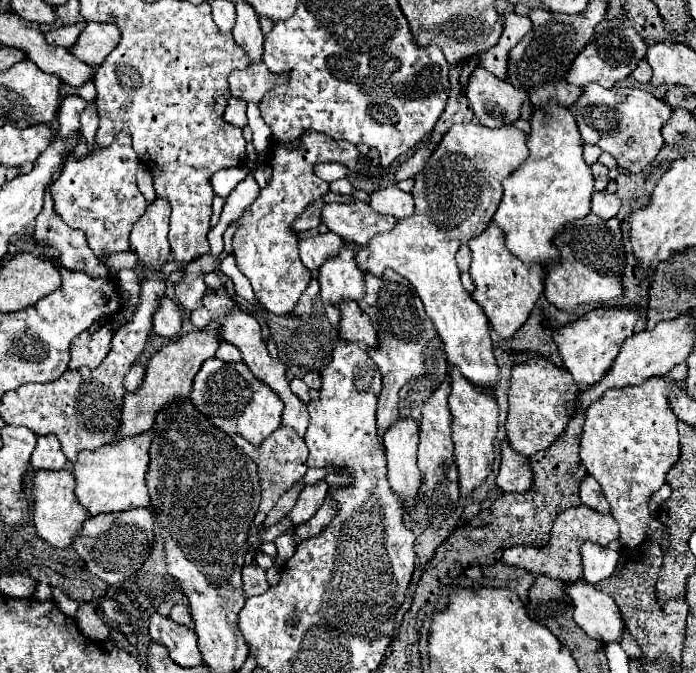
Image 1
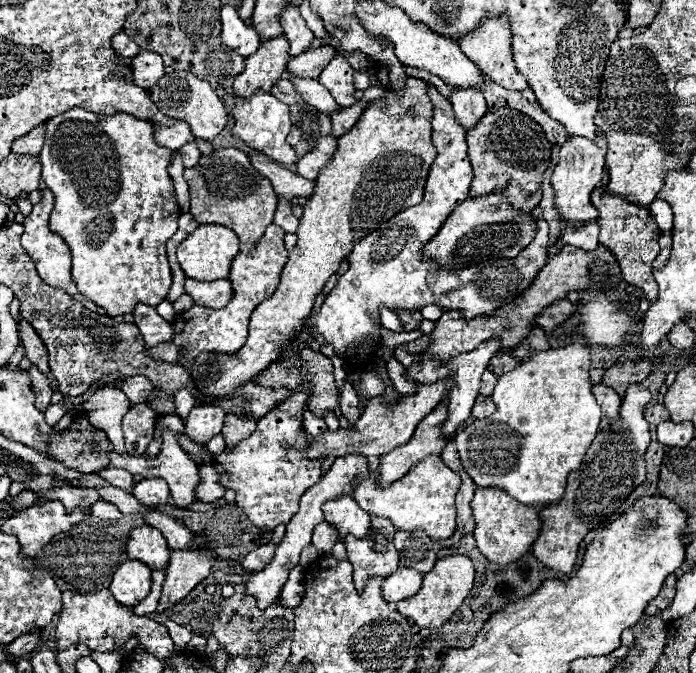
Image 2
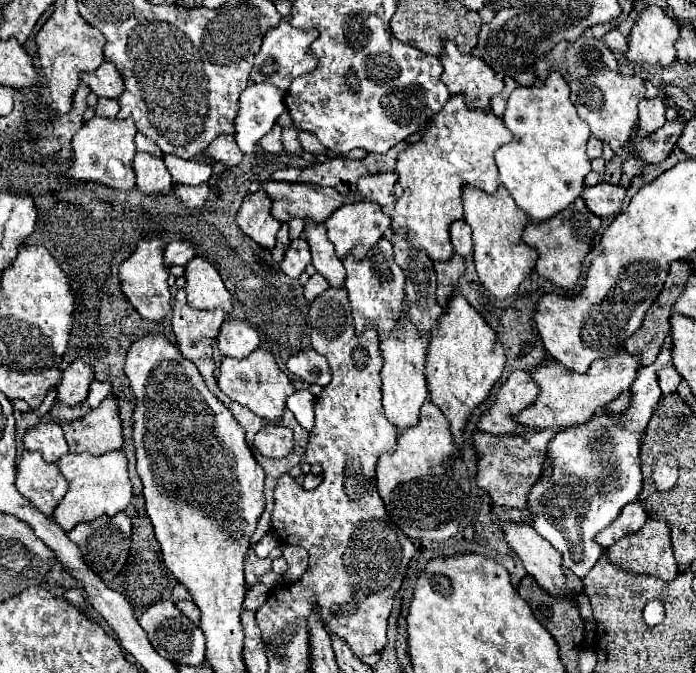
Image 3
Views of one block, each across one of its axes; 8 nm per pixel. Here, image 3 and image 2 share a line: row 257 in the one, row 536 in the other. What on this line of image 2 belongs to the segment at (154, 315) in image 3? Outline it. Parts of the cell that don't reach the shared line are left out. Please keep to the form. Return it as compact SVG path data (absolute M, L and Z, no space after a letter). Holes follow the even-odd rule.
M140 526L128 538L128 554L132 560L144 562L148 568L160 570L168 564L170 548L156 528Z

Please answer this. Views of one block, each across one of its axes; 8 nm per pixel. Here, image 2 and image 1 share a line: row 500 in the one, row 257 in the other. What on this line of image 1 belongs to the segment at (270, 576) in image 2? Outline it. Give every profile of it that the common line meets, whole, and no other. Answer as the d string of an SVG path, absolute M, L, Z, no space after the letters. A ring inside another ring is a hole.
M326 232L300 240L300 260L308 270L316 270L328 256L336 254L344 246L344 240L338 234Z

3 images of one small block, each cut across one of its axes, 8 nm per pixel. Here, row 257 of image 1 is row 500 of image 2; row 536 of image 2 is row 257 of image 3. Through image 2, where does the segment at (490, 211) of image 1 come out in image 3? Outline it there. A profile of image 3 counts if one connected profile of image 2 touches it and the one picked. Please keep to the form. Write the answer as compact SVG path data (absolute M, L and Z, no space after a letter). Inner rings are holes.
M452 94L450 100L444 104L444 108L430 118L430 126L422 134L422 140L418 140L416 144L410 144L398 156L396 172L400 176L398 182L404 188L404 194L400 200L396 200L394 212L390 214L392 226L394 228L406 226L410 230L408 240L412 240L412 244L416 248L422 246L432 260L442 260L442 262L450 260L454 248L450 244L448 228L454 220L462 218L460 186L472 184L472 186L480 186L486 192L494 192L498 188L498 170L496 170L492 154L496 152L496 148L508 144L510 140L512 140L512 132L504 126L504 122L492 110L488 110L488 112L486 110L470 110L464 104L464 94Z

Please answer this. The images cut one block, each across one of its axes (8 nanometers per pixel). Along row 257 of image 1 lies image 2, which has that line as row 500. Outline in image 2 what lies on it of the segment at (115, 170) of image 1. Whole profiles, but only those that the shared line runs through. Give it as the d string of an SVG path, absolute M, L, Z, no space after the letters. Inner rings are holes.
M98 500L90 506L90 514L94 518L100 518L100 520L118 520L122 516L122 512L118 510L116 504L112 502L106 502L106 500Z

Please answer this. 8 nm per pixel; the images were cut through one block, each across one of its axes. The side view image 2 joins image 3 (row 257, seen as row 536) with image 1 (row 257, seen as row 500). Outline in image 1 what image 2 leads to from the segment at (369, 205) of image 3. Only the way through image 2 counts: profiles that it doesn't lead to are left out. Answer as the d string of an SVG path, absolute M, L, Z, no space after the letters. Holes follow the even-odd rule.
M348 242L336 256L330 256L318 268L318 282L324 304L338 306L342 298L356 302L364 298L364 272L356 262L356 250L352 242Z

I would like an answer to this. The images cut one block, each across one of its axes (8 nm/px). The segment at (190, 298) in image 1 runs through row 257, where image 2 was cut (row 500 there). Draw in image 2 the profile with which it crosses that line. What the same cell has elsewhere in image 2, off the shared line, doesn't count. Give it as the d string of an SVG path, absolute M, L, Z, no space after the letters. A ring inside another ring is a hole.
M206 464L206 466L200 466L200 476L202 476L202 482L196 488L196 498L200 502L220 500L224 496L224 488L218 482L218 472L210 464Z

